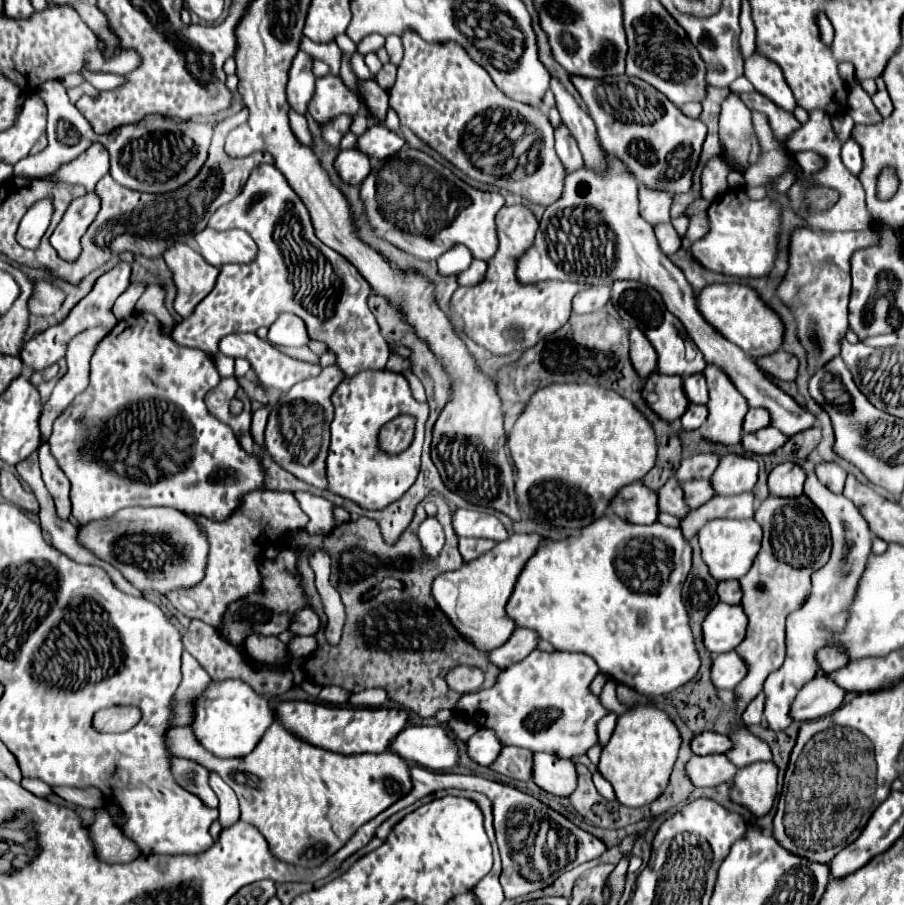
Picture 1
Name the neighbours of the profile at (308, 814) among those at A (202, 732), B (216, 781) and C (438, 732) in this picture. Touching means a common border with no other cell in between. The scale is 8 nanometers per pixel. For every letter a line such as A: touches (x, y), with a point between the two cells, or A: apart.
A: touches (246, 754)
B: touches (227, 784)
C: touches (400, 756)

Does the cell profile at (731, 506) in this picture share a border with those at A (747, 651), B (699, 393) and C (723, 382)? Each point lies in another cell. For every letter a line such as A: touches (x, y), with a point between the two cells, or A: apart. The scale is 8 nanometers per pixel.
A: touches (755, 509)
B: apart
C: apart

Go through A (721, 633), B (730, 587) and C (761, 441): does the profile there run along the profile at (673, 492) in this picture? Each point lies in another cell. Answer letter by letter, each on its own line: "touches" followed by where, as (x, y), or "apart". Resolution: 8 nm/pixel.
A: apart
B: apart
C: apart

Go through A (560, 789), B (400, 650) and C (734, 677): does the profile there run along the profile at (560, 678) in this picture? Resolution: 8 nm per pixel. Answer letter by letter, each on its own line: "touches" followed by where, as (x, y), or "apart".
A: touches (553, 754)
B: touches (495, 682)
C: apart

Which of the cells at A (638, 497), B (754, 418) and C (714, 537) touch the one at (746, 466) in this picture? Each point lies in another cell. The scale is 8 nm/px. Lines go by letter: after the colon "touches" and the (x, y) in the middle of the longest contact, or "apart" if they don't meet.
A: apart
B: apart
C: apart

